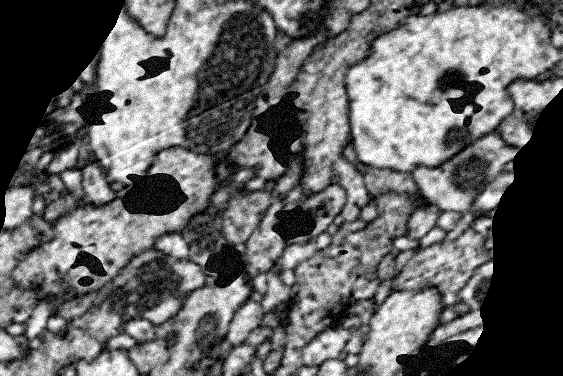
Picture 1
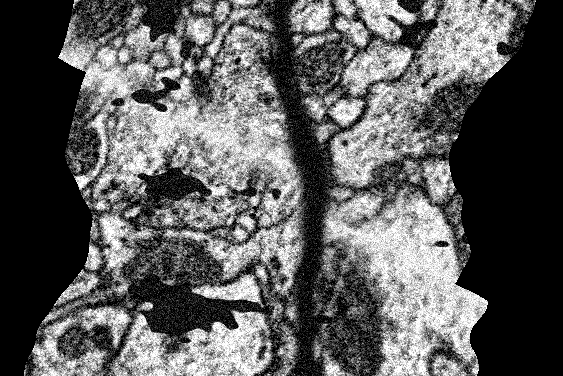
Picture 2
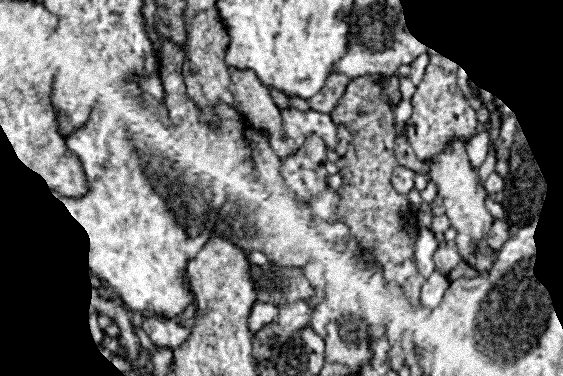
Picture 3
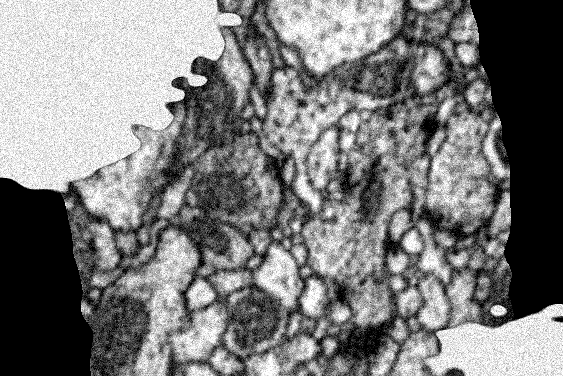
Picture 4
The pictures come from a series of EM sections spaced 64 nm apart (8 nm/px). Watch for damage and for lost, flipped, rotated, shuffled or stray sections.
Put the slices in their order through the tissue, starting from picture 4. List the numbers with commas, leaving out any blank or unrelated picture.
4, 2, 3, 1

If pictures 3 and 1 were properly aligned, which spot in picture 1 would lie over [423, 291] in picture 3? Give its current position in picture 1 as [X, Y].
[292, 372]

